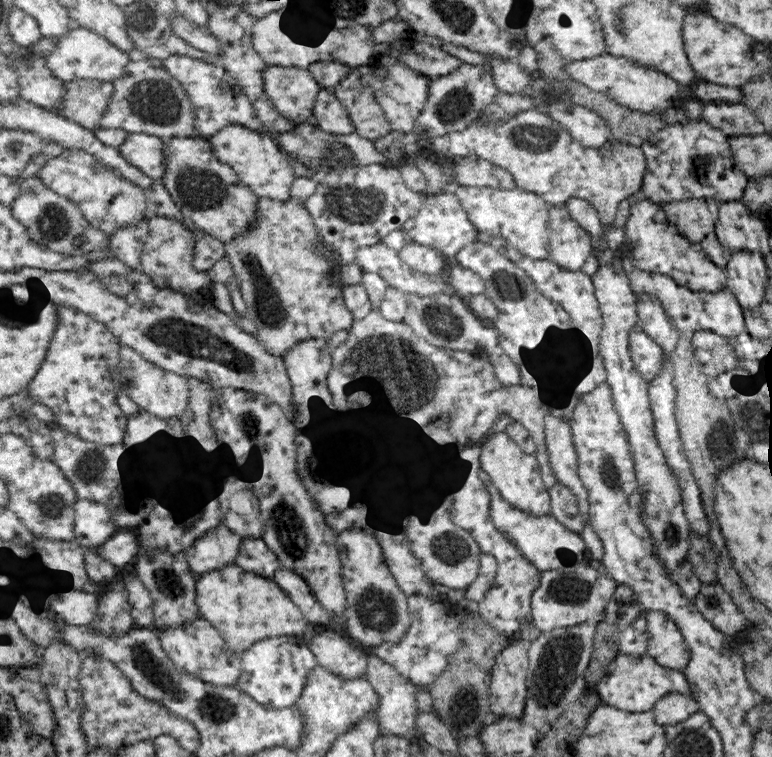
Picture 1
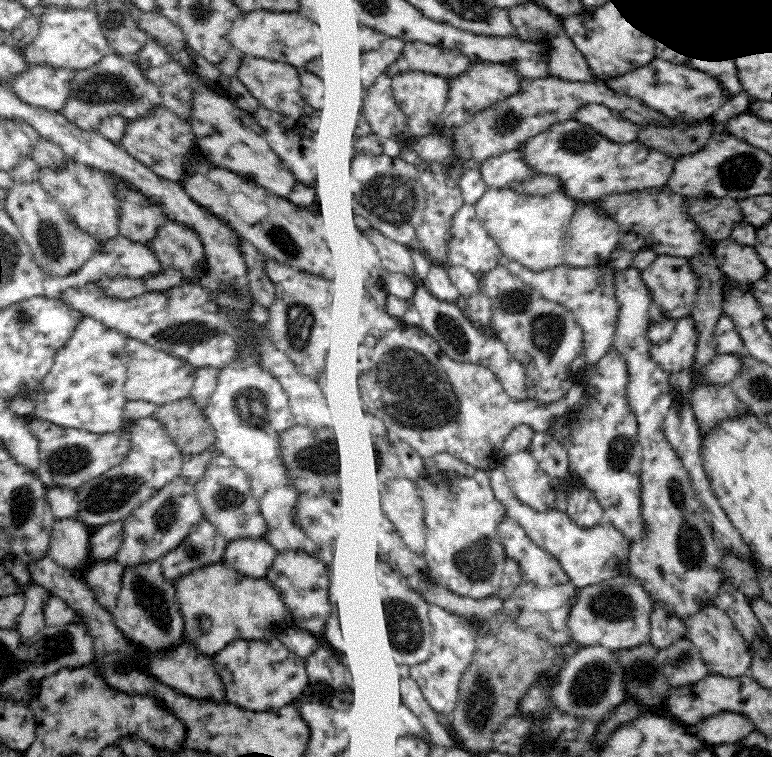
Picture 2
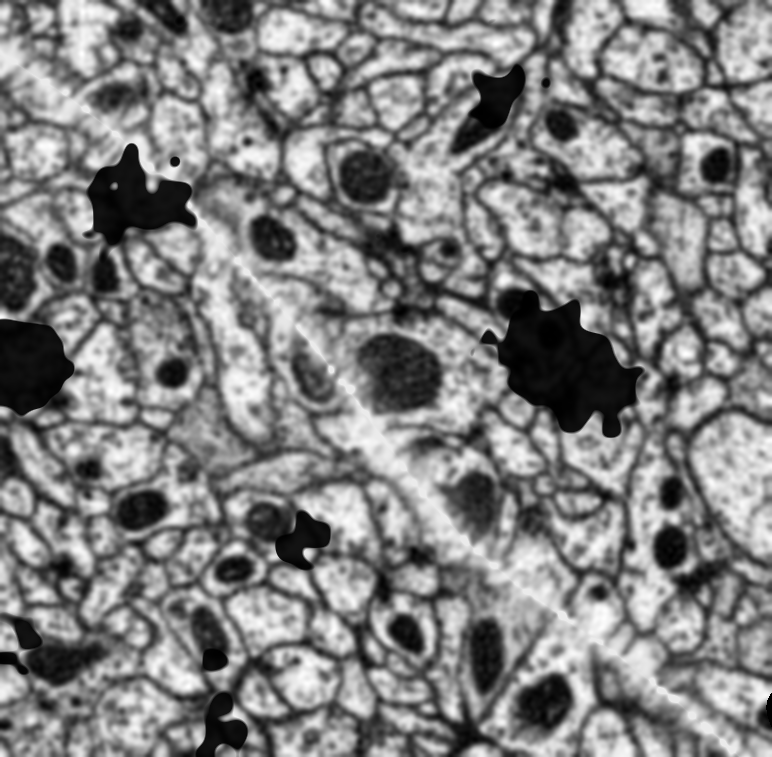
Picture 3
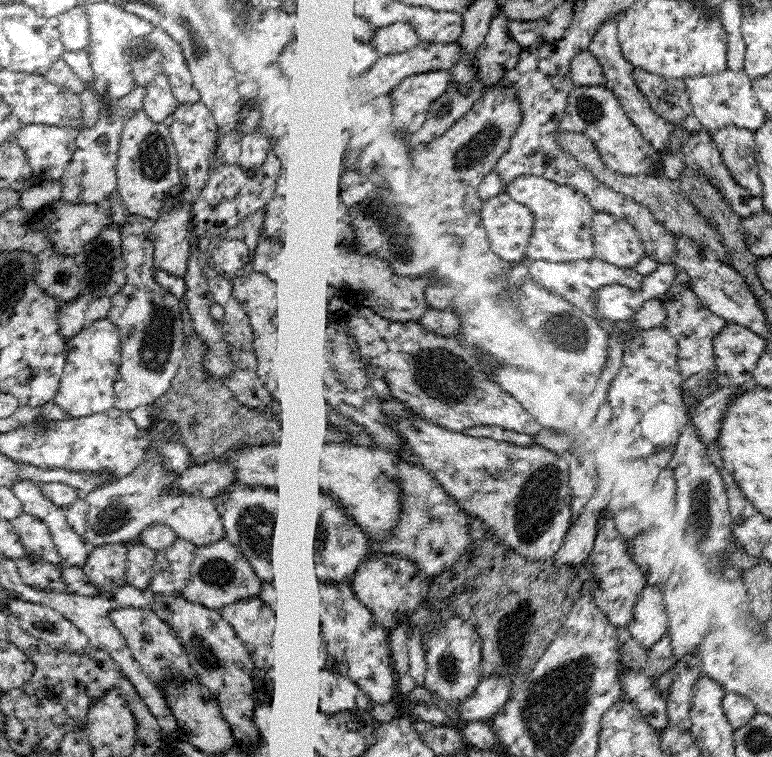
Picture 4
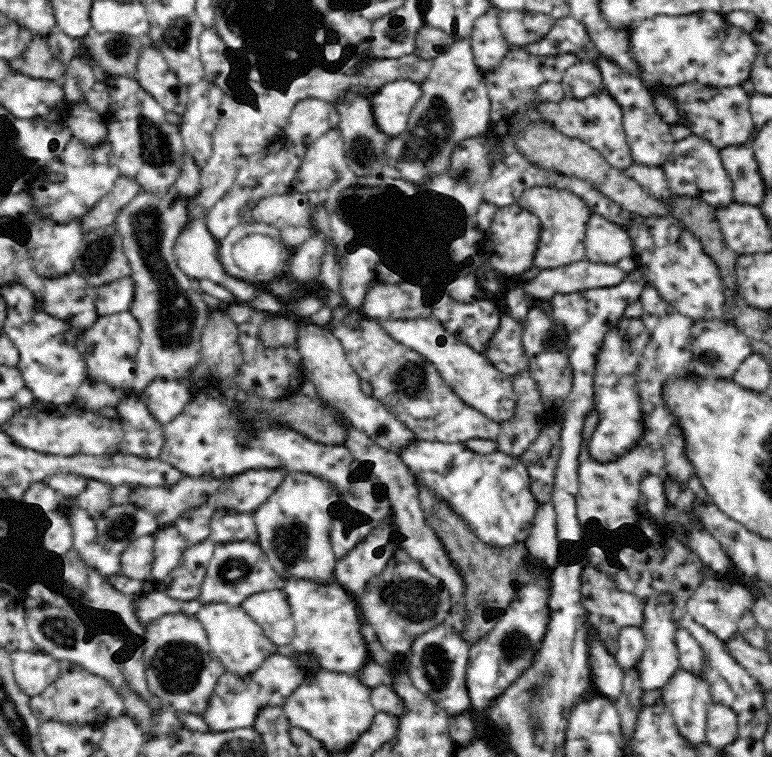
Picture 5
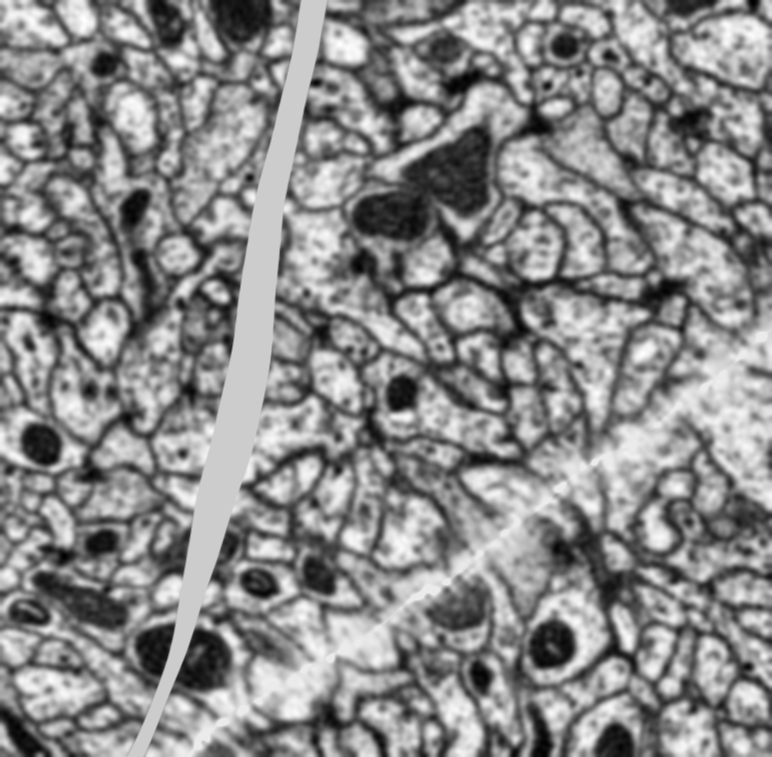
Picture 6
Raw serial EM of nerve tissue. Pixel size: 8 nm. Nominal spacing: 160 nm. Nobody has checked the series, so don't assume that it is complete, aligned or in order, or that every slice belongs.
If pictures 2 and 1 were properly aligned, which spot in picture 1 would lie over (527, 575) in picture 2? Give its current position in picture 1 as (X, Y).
(513, 556)

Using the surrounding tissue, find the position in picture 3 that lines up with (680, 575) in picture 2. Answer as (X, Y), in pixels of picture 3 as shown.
(651, 567)

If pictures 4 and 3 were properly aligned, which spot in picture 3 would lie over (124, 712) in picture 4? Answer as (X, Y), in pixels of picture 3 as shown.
(136, 717)

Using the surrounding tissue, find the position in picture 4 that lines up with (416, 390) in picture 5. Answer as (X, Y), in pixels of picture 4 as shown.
(452, 385)

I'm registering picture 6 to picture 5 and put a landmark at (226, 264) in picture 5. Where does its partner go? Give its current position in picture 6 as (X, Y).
(200, 260)

